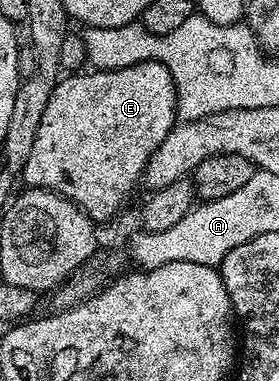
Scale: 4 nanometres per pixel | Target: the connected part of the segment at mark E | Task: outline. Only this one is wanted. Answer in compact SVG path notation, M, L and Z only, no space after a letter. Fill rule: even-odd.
M152 60L116 72L86 71L80 76L64 75L53 94L49 94L49 103L45 106L37 138L33 138L33 150L29 150L21 180L26 187L44 188L72 200L90 220L102 222L113 219L122 210L135 183L144 179L153 150L165 142L175 127L175 83L166 66Z

